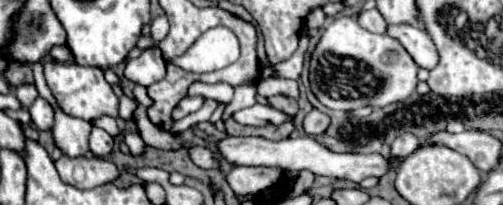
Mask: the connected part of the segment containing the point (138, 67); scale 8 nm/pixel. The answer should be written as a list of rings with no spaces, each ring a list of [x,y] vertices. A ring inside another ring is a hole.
[[[151,47],[151,49],[145,49],[141,53],[141,57],[137,59],[131,59],[123,71],[123,77],[133,81],[133,83],[139,83],[139,85],[151,85],[159,79],[165,77],[165,61],[161,57],[161,51],[157,47]]]

